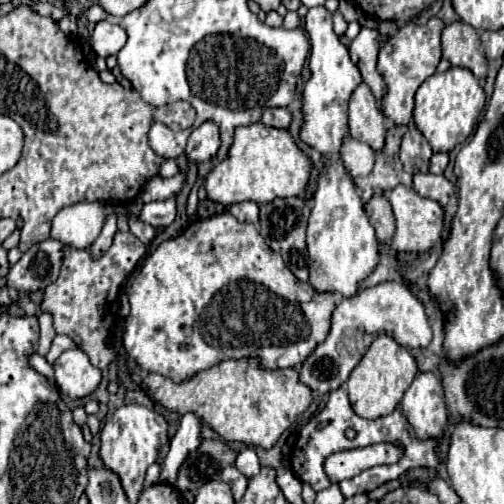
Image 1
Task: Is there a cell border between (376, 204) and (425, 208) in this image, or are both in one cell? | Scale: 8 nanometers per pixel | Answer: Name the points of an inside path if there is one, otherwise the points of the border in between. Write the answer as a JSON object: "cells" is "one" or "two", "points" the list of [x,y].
{"cells":"two","points":[[386,194],[388,202],[390,202],[390,206],[392,207],[395,220],[395,234],[391,242]]}

